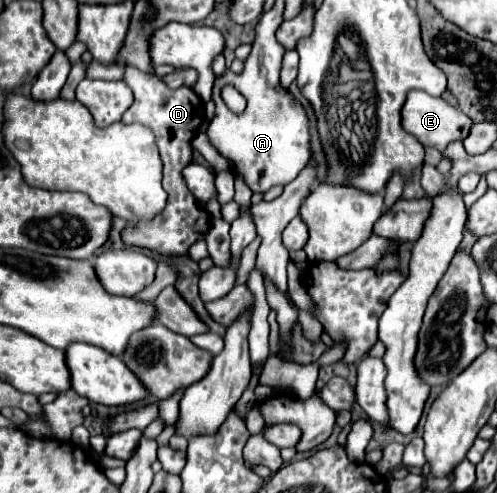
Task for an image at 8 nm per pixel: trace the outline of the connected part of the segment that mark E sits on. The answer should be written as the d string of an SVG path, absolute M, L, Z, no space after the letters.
M423 90L409 92L401 116L403 116L403 128L409 134L413 134L423 146L437 148L439 152L443 152L451 142L463 142L471 130L471 124L473 124L463 112L459 112L459 108L449 106L443 98L429 96Z

